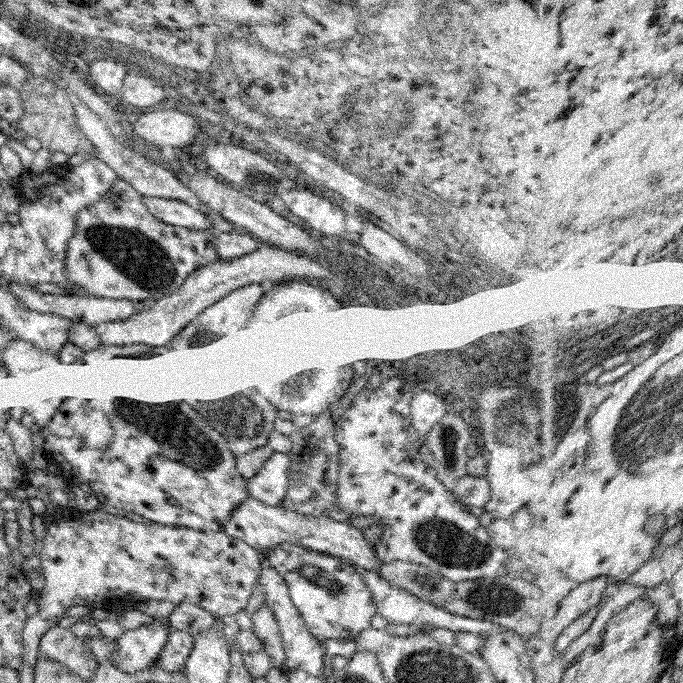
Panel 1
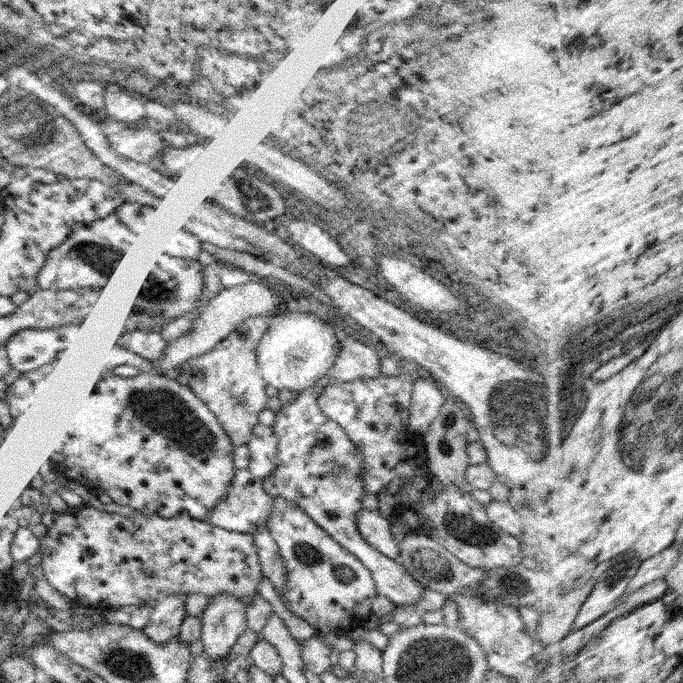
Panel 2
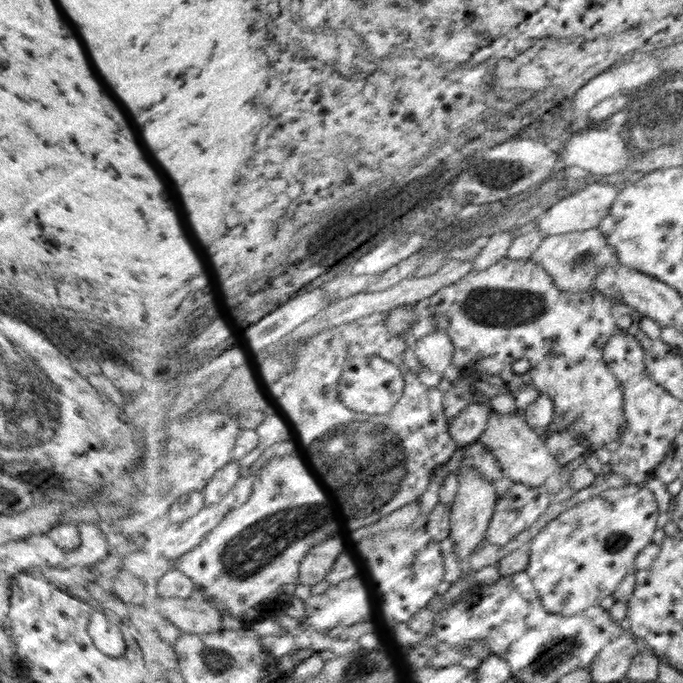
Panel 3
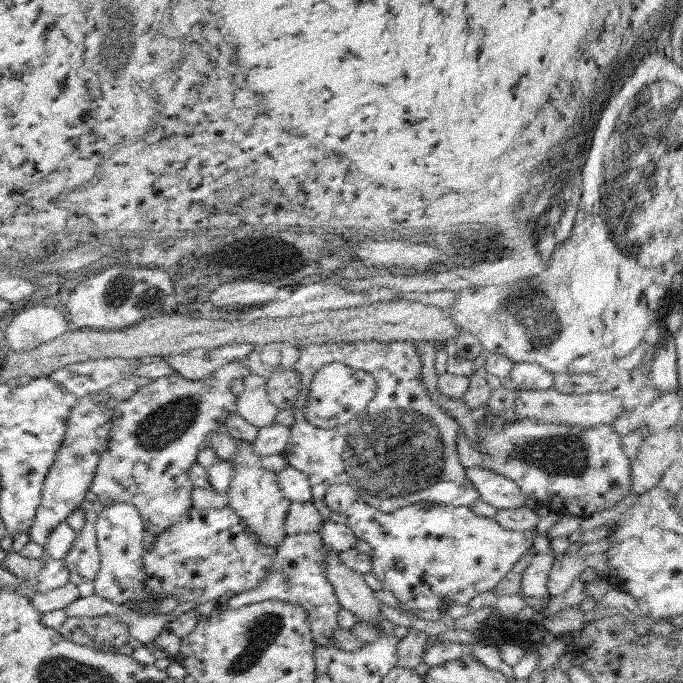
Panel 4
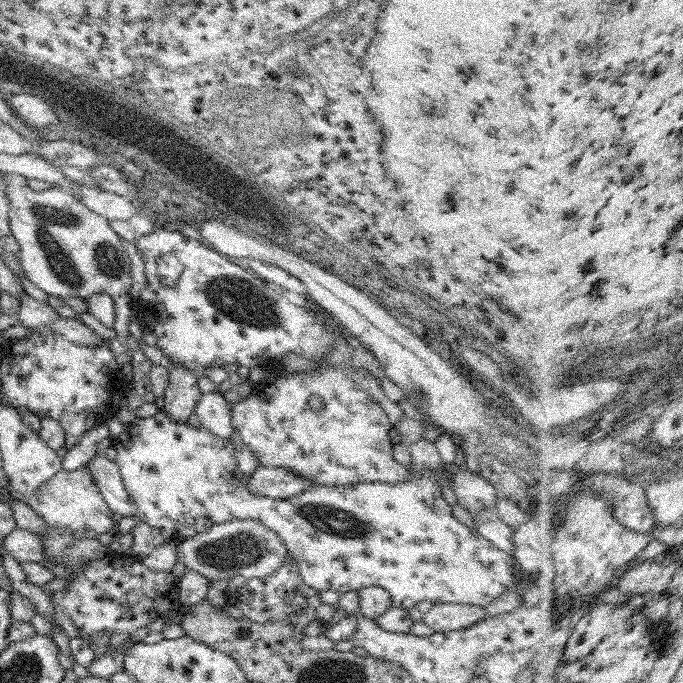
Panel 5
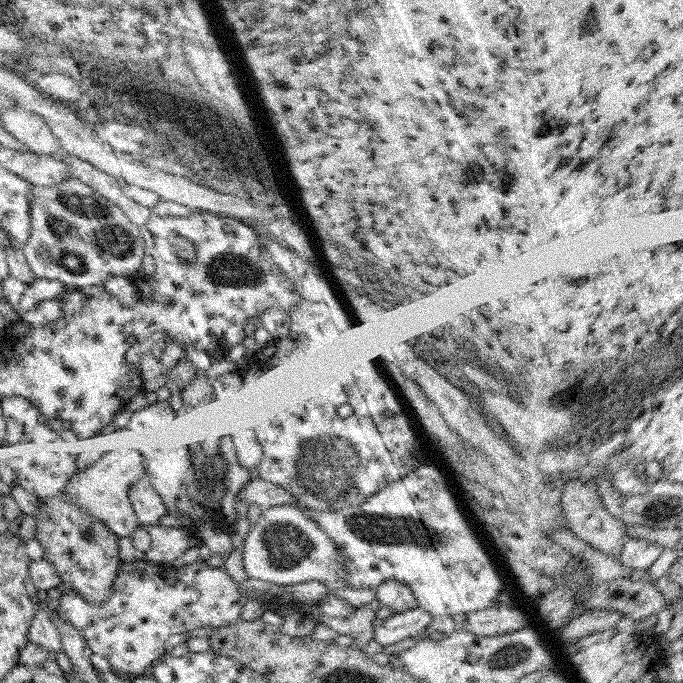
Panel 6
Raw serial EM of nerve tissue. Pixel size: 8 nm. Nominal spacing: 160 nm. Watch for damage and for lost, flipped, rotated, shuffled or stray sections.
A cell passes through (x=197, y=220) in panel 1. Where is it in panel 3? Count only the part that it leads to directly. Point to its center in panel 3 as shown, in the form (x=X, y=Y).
(x=585, y=210)

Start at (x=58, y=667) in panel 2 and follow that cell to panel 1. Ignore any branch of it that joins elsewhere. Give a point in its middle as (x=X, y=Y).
(x=58, y=644)

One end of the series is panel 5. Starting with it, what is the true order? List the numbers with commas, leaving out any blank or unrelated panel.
5, 6, 3, 4, 2, 1

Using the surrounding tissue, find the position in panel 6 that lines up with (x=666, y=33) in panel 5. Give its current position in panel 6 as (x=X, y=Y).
(x=655, y=20)

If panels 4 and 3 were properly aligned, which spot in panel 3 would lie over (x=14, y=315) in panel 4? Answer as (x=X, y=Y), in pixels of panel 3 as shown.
(x=584, y=128)

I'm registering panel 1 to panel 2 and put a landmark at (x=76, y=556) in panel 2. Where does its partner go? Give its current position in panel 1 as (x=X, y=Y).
(x=66, y=552)

